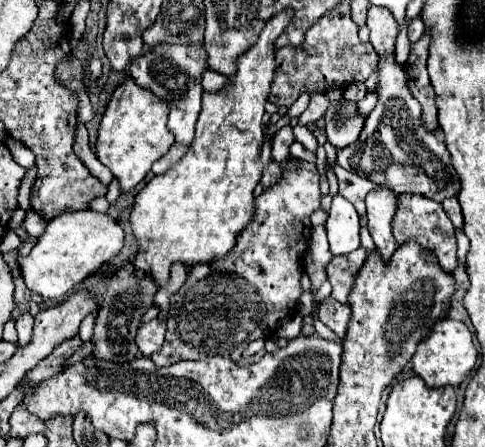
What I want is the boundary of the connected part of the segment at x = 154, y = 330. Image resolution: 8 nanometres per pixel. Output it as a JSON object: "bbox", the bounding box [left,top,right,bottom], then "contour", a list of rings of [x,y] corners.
{"bbox":[136,318,166,356],"contour":[[[154,318],[140,326],[136,344],[138,344],[138,350],[142,352],[142,356],[150,356],[152,352],[156,352],[162,346],[164,332],[166,332],[166,320],[162,320],[162,318]]]}

